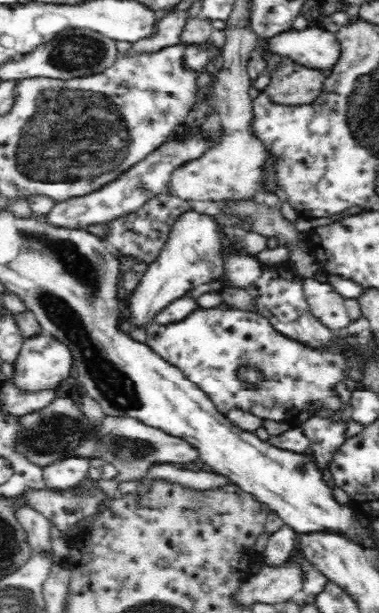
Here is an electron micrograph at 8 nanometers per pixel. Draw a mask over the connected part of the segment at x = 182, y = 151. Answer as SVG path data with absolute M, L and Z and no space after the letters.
M202 137L185 141L184 144L165 145L165 147L161 147L159 151L152 152L145 159L128 167L124 172L121 172L119 177L116 177L96 192L83 197L76 197L71 200L54 203L53 207L51 207L45 215L42 215L40 219L47 225L56 227L57 229L86 230L87 227L91 227L91 225L97 225L97 223L105 224L115 218L133 213L140 207L143 207L147 201L151 201L153 197L166 193L176 169L188 161L196 160L212 145L213 141L206 143Z

